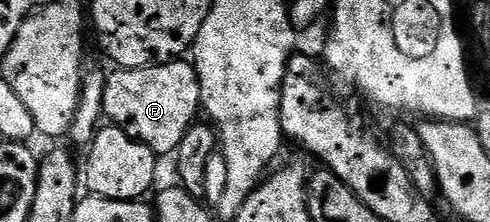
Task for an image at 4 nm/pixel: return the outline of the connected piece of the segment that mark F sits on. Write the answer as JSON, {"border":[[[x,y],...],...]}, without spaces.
{"border":[[[187,61],[157,63],[154,67],[124,67],[106,76],[104,116],[159,157],[178,152],[181,137],[185,137],[191,124],[196,122],[198,115],[195,114],[201,111],[199,78],[194,66],[183,62]]]}

